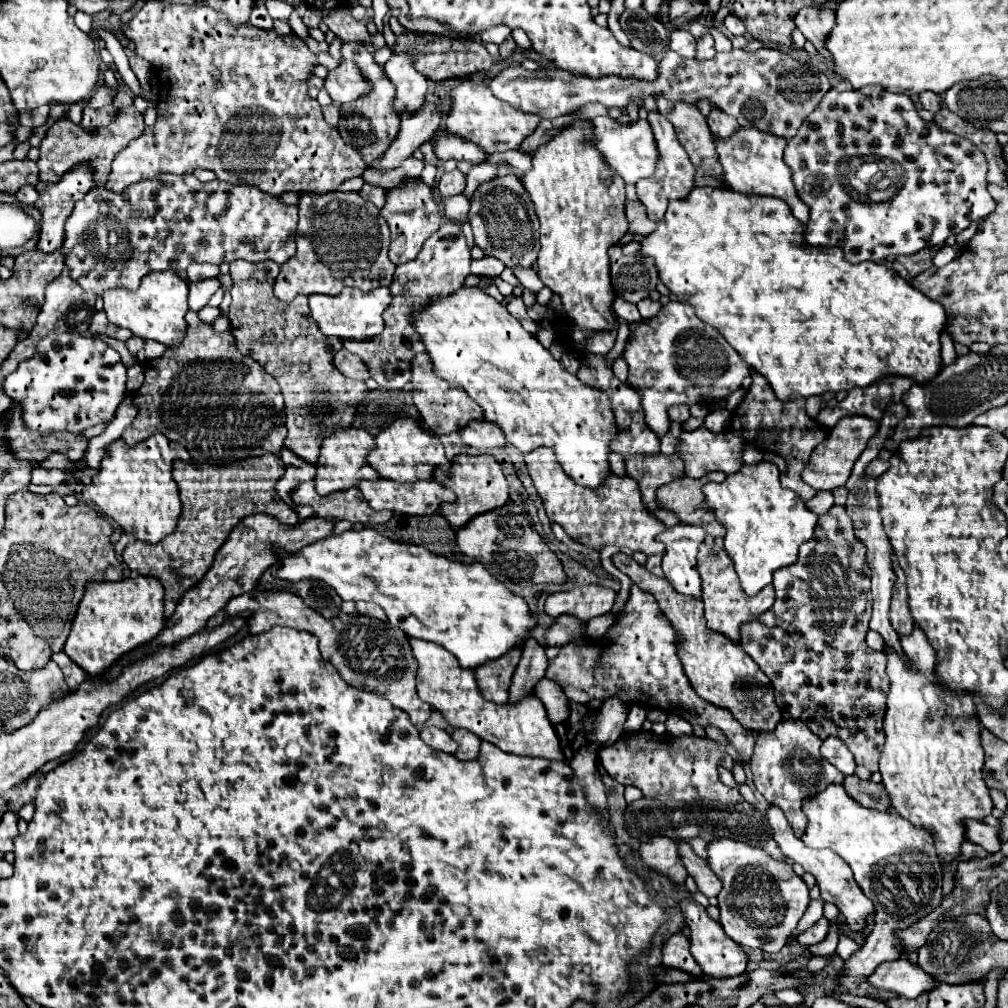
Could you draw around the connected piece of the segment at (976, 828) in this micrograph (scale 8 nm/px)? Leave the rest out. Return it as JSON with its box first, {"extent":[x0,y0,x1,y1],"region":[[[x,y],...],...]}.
{"extent":[970,821,1000,853],"region":[[[974,821],[974,825],[970,825],[970,841],[976,845],[982,845],[988,853],[998,853],[998,849],[1000,849],[998,831],[990,825],[978,825],[976,821]]]}

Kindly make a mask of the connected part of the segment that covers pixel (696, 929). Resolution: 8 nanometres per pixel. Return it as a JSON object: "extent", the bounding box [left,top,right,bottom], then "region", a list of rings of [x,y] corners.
{"extent":[680,899,748,979],"region":[[[686,899],[680,903],[680,909],[682,909],[688,929],[690,929],[690,943],[692,943],[690,953],[694,953],[696,963],[702,967],[702,971],[708,977],[726,979],[726,977],[736,977],[736,975],[746,973],[748,955],[742,951],[742,947],[738,943],[734,943],[734,941],[730,941],[730,937],[726,937],[722,925],[712,921],[702,905],[698,907],[698,903],[694,899]]]}

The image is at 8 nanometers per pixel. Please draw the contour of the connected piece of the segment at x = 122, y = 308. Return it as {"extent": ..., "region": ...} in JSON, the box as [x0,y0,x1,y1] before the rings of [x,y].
{"extent":[104,271,188,349],"region":[[[174,271],[150,273],[150,277],[144,277],[140,289],[134,293],[126,293],[126,289],[108,289],[104,293],[104,311],[114,325],[130,329],[132,335],[154,339],[168,349],[176,349],[182,343],[188,327],[184,319],[188,313],[188,285]]]}

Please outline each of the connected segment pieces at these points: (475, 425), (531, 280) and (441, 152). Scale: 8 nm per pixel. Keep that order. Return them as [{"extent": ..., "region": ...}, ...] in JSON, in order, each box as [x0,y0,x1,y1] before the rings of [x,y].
[{"extent":[460,421,506,449],"region":[[[470,421],[470,425],[466,425],[466,429],[460,431],[460,435],[462,435],[464,443],[474,449],[488,449],[488,447],[504,447],[506,445],[506,437],[504,437],[502,429],[494,423],[488,423],[488,421]]]},{"extent":[514,267,544,293],"region":[[[516,267],[514,273],[516,273],[516,277],[520,279],[522,287],[524,287],[524,289],[530,289],[532,293],[538,293],[538,291],[544,287],[542,281],[538,279],[538,275],[536,275],[536,269],[522,269],[522,267]]]},{"extent":[432,131,488,163],"region":[[[440,131],[434,139],[432,139],[432,149],[434,149],[434,155],[442,161],[448,161],[448,159],[456,159],[456,161],[468,161],[468,163],[484,163],[488,159],[488,153],[478,147],[476,143],[470,143],[470,141],[464,141],[462,137],[454,135],[454,133],[448,133],[448,131]]]}]

